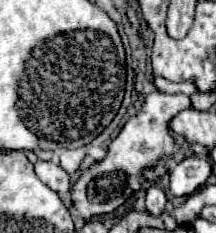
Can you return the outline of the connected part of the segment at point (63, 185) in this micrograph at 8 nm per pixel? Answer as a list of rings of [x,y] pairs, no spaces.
[[[38,160],[34,164],[34,170],[36,170],[36,176],[54,192],[58,192],[60,196],[70,192],[70,178],[68,174],[58,166],[58,164],[52,164],[52,162],[42,162]]]

